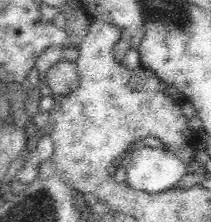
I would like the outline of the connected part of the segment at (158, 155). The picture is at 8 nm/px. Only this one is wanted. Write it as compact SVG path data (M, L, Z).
M141 146L127 152L129 157L126 167L126 182L132 189L148 192L149 194L158 194L161 191L170 189L177 185L183 175L190 172L187 168L187 161L170 151L167 148L152 148L149 146Z

